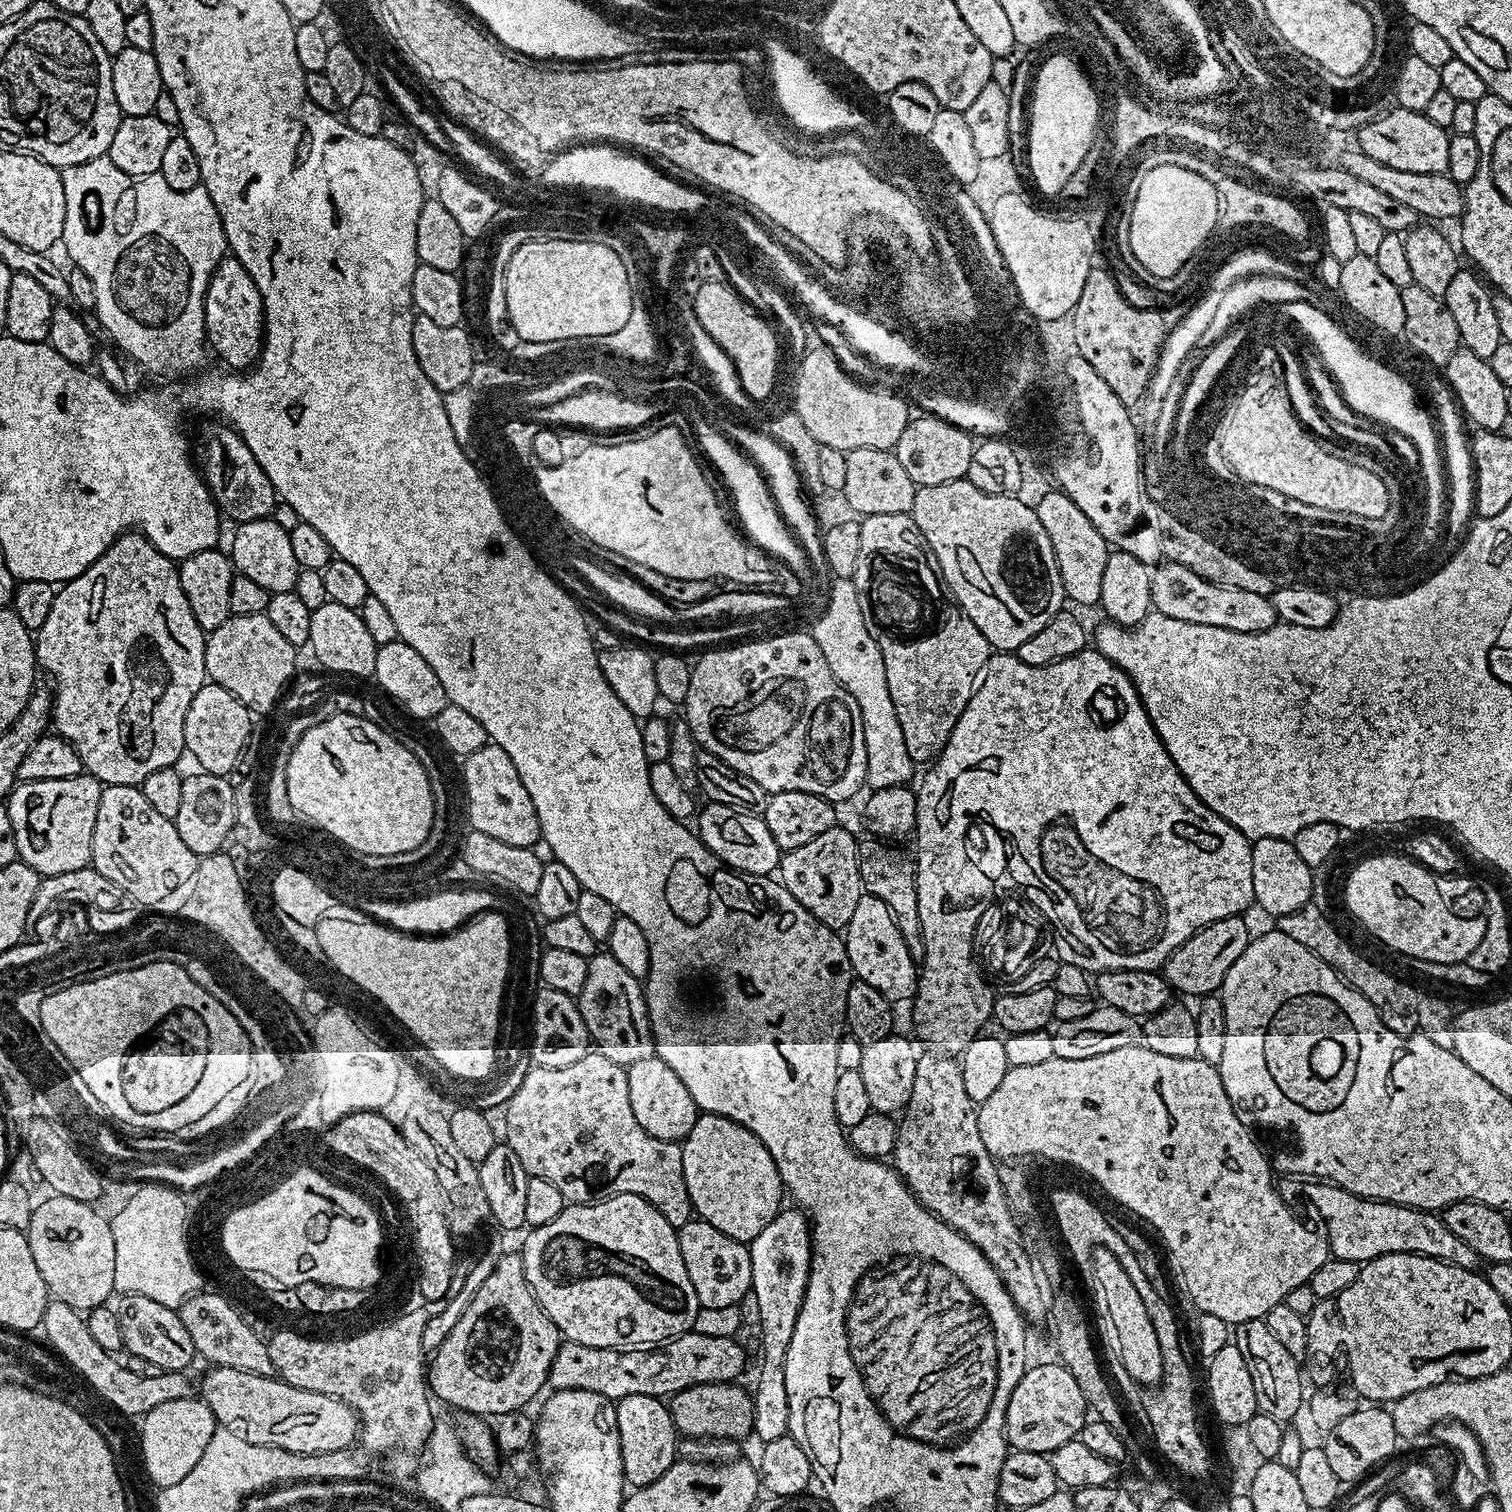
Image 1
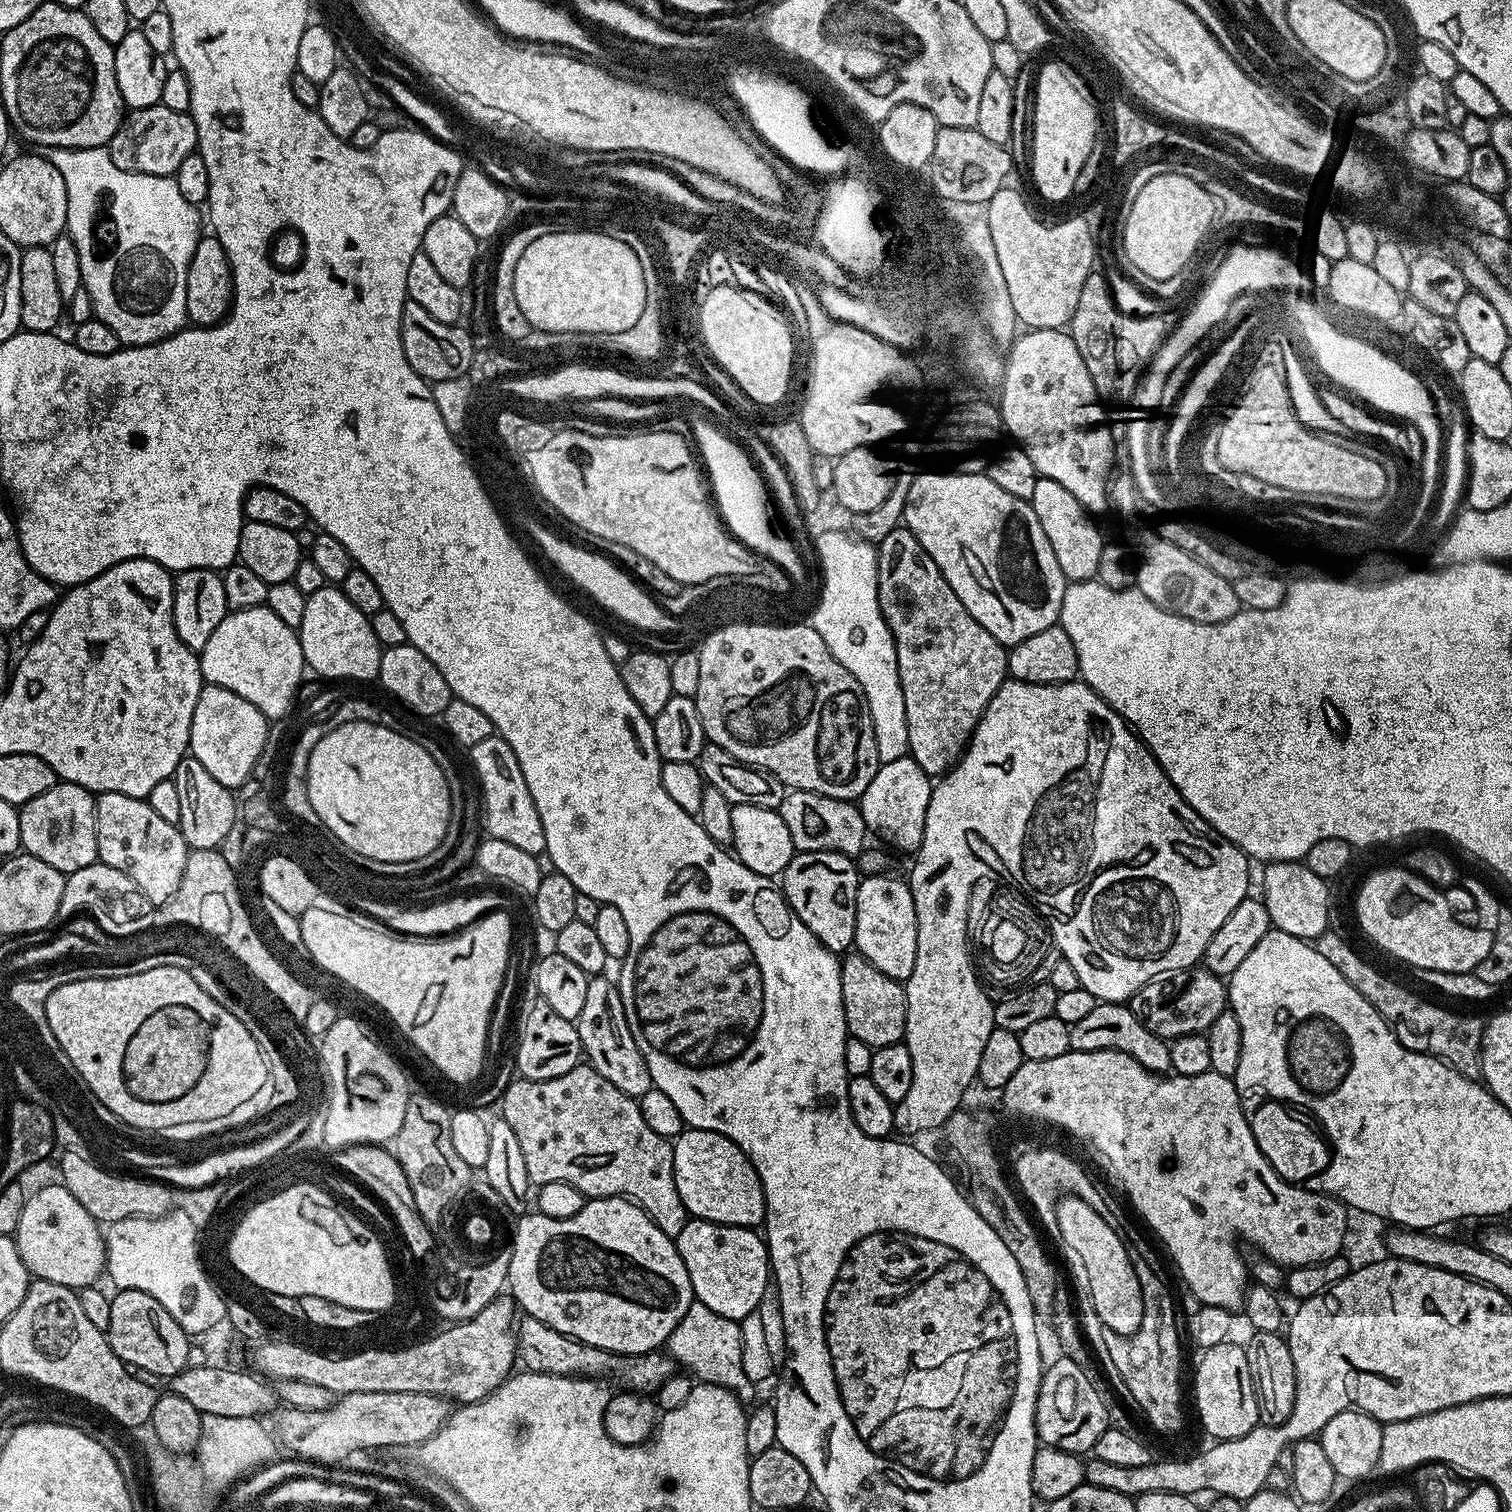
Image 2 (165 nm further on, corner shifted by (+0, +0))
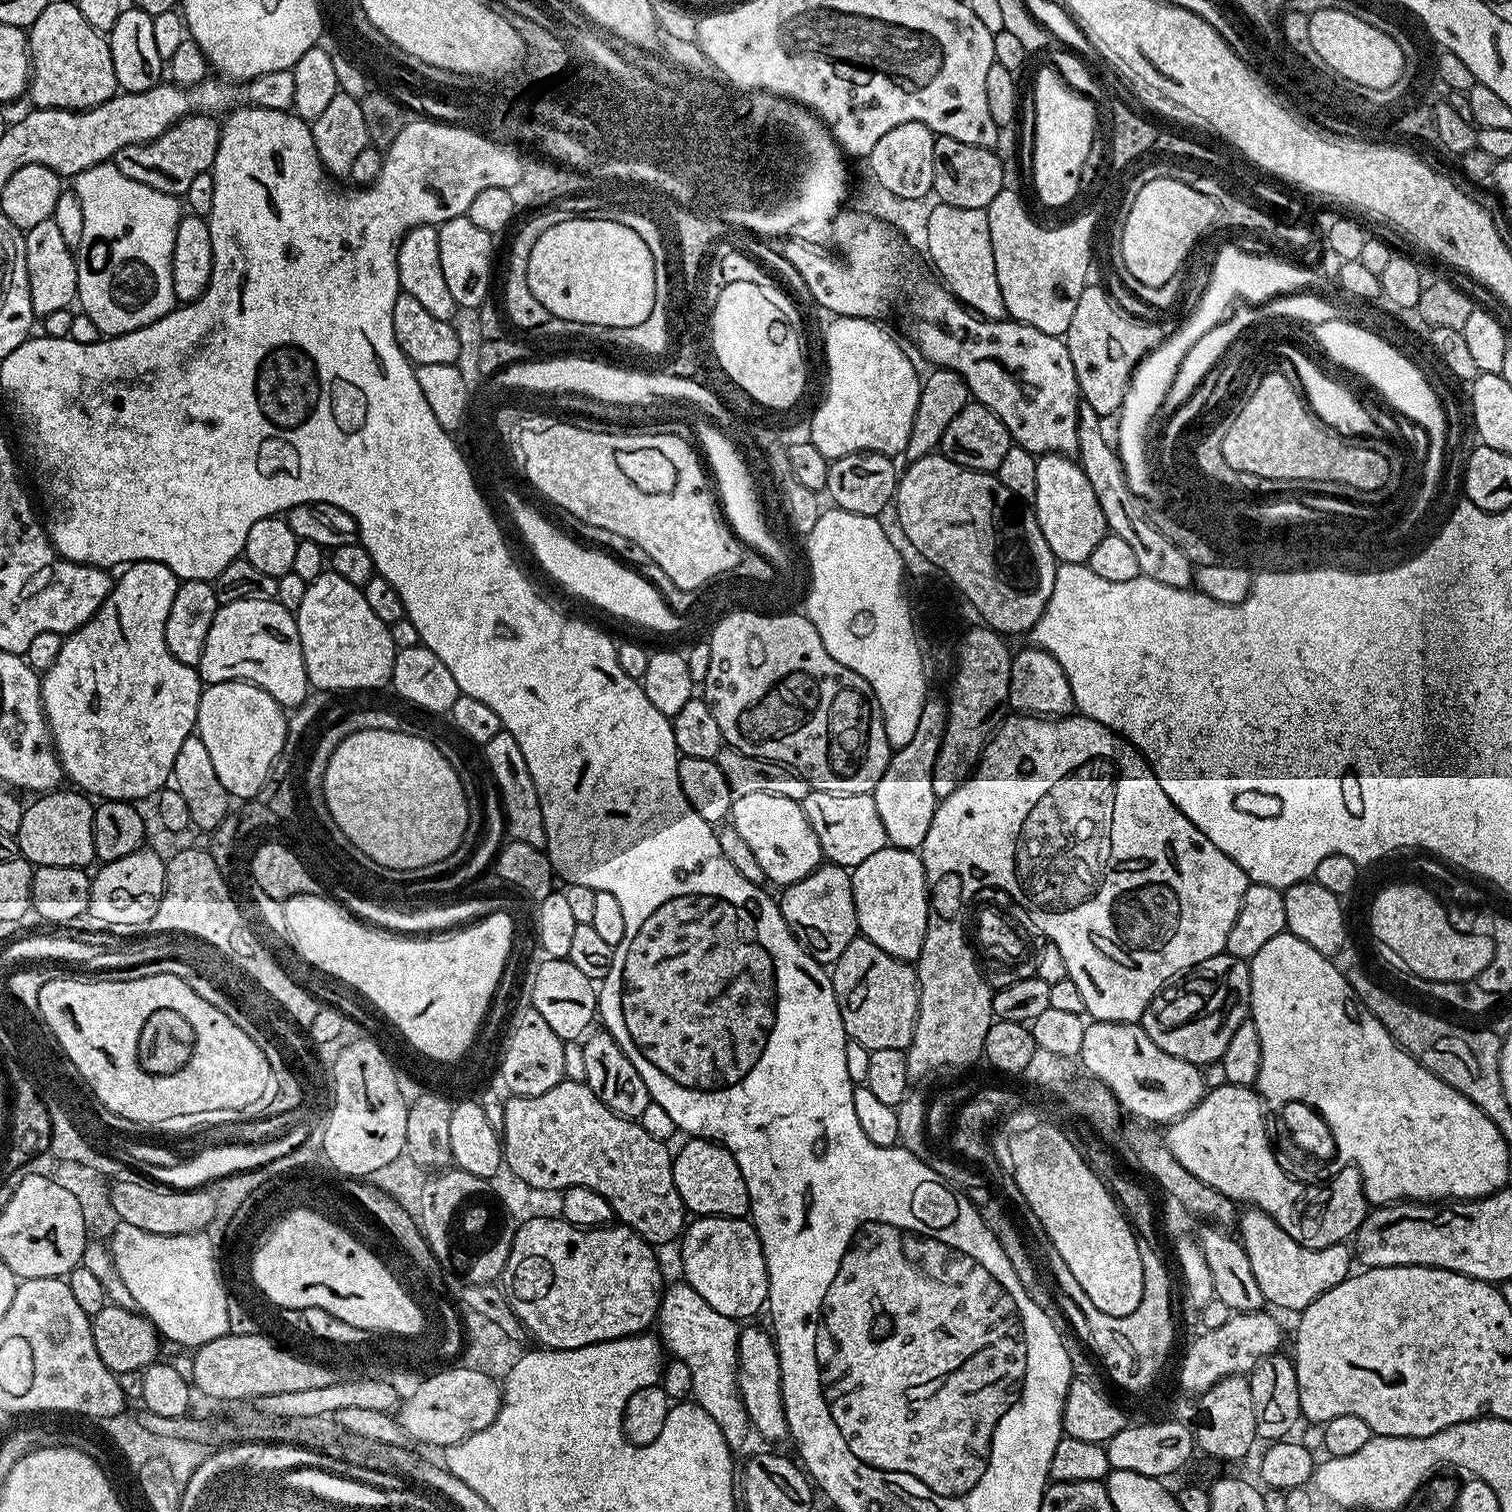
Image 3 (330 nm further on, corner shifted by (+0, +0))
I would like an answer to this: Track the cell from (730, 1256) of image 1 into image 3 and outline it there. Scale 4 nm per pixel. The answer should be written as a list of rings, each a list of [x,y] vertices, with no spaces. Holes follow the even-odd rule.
[[[701,1216],[685,1227],[679,1247],[684,1267],[683,1279],[718,1314],[744,1322],[747,1316],[768,1303],[768,1267],[756,1228],[747,1219],[734,1216]]]

